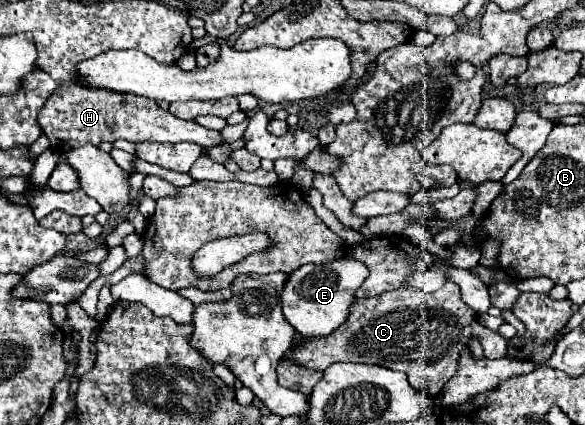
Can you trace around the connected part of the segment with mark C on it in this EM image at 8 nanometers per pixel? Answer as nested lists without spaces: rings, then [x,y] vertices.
[[[447,280],[437,292],[425,294],[419,290],[393,290],[373,298],[355,300],[349,318],[335,334],[311,340],[291,356],[305,368],[325,370],[333,362],[361,362],[377,364],[407,374],[409,384],[429,398],[435,398],[445,382],[457,374],[461,352],[469,346],[471,338],[479,338],[485,358],[505,358],[507,340],[479,324],[477,312],[461,300],[461,290],[455,282]]]

